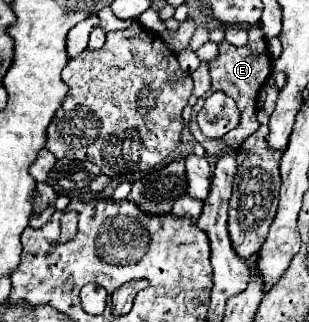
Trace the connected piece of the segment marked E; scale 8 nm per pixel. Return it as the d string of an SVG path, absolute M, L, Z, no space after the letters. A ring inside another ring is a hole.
M257 25L257 27L251 27L247 29L249 31L249 41L247 45L243 47L235 47L227 41L221 41L219 43L219 57L215 61L209 63L209 71L211 71L211 89L206 94L200 97L196 104L192 107L191 122L189 123L189 130L191 135L205 147L205 151L211 155L211 157L217 157L221 155L223 151L227 149L237 149L253 131L255 127L259 127L257 123L257 93L259 89L265 85L265 79L269 77L271 73L271 59L267 55L267 49L265 49L265 33L263 29ZM213 91L225 91L233 101L237 101L237 107L241 111L241 121L239 121L239 127L231 129L227 135L219 137L219 139L209 139L201 133L196 118L197 113L203 107L205 99L213 93Z

